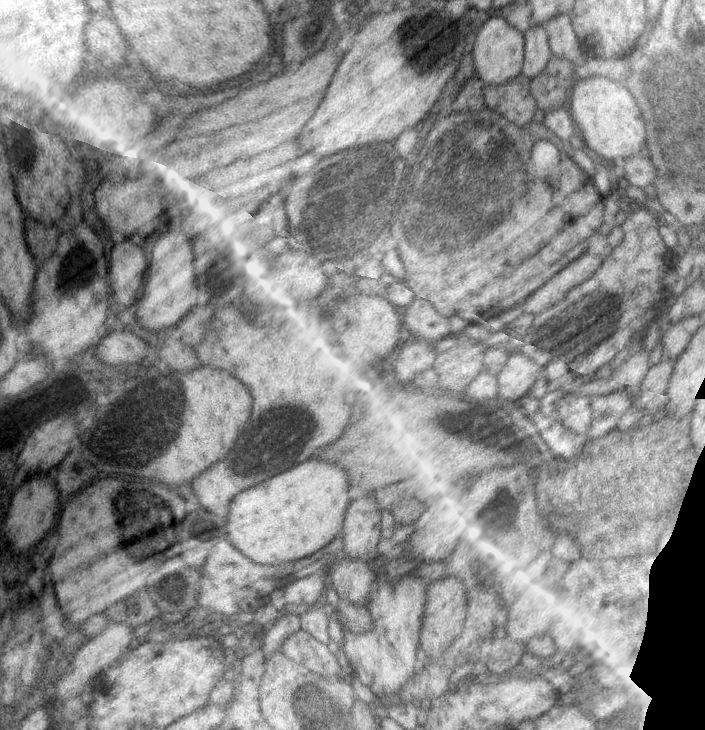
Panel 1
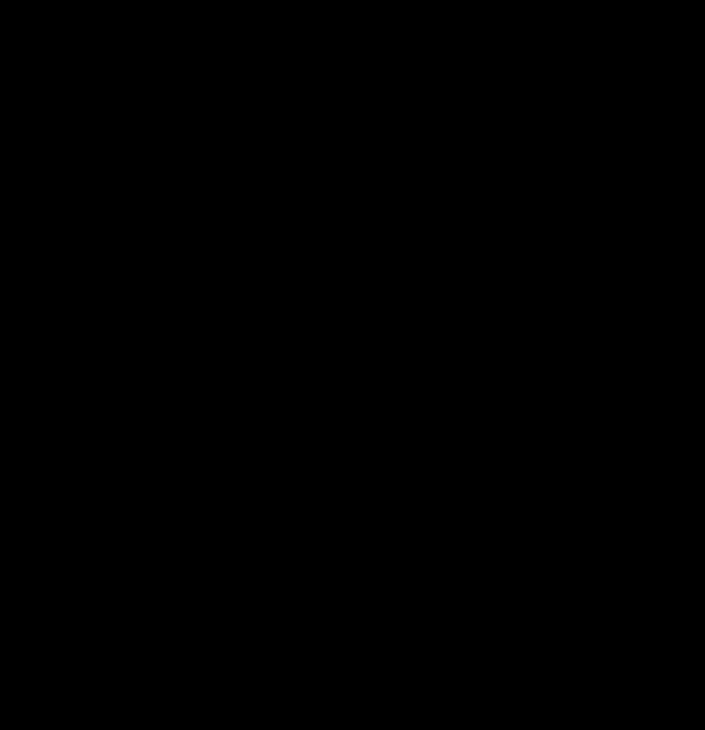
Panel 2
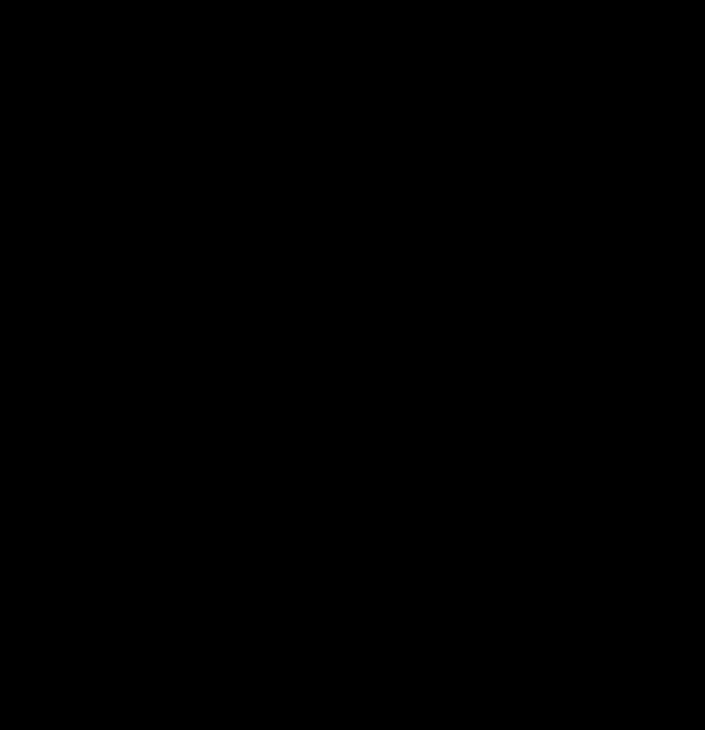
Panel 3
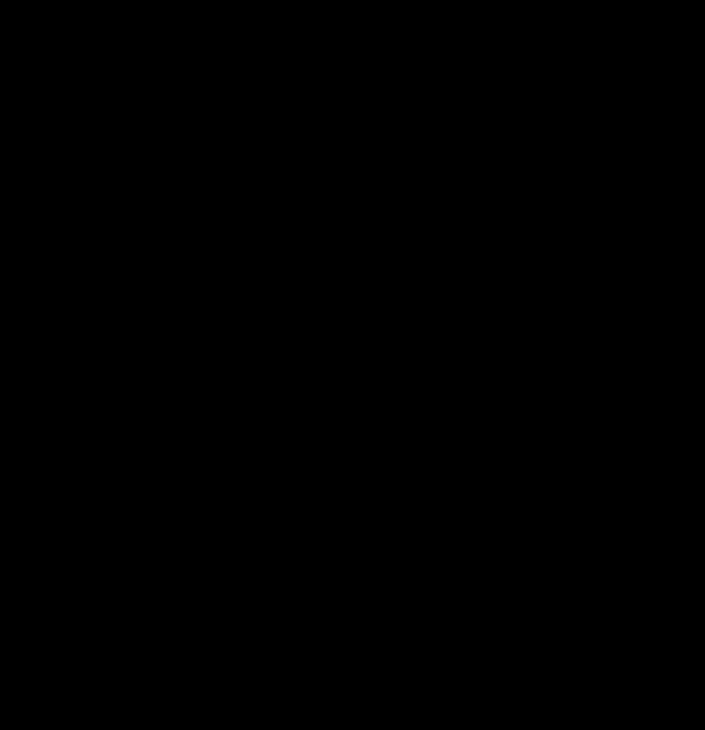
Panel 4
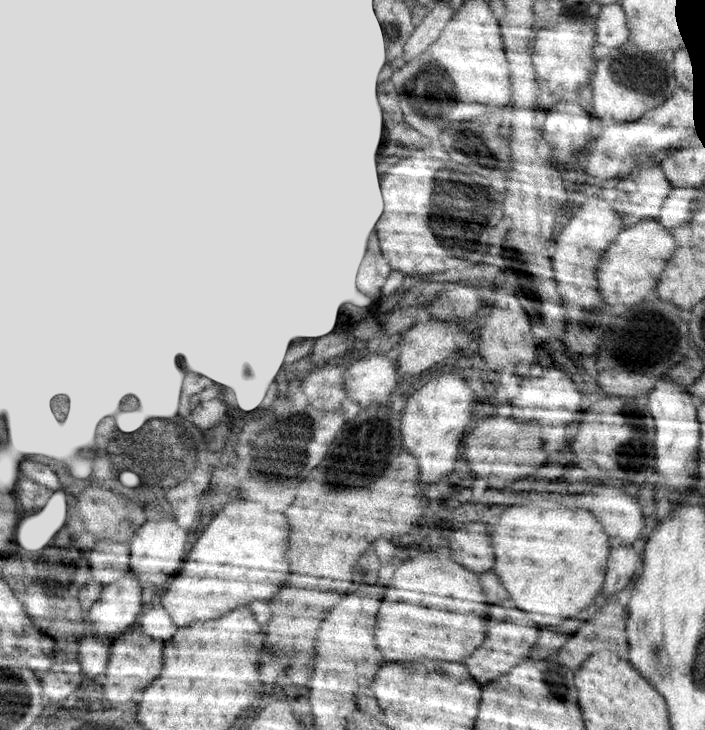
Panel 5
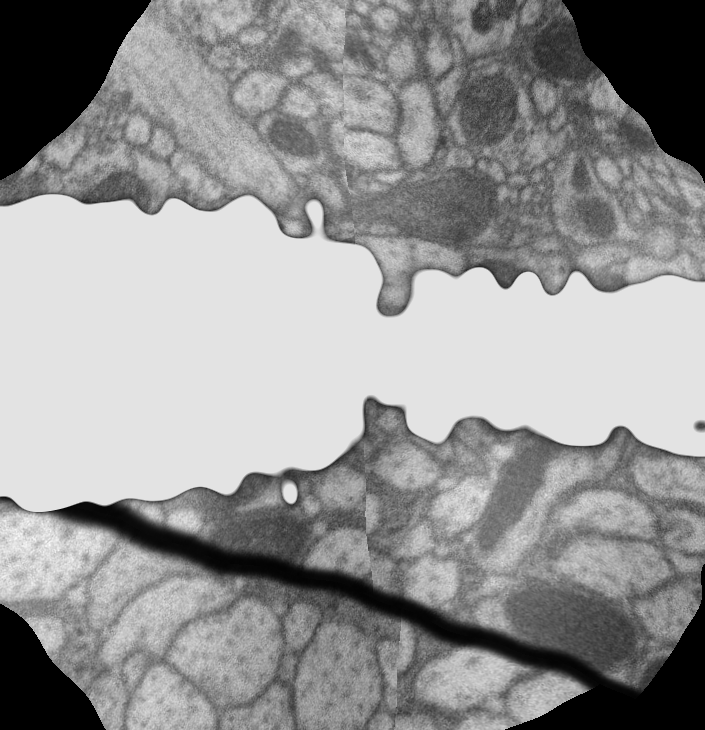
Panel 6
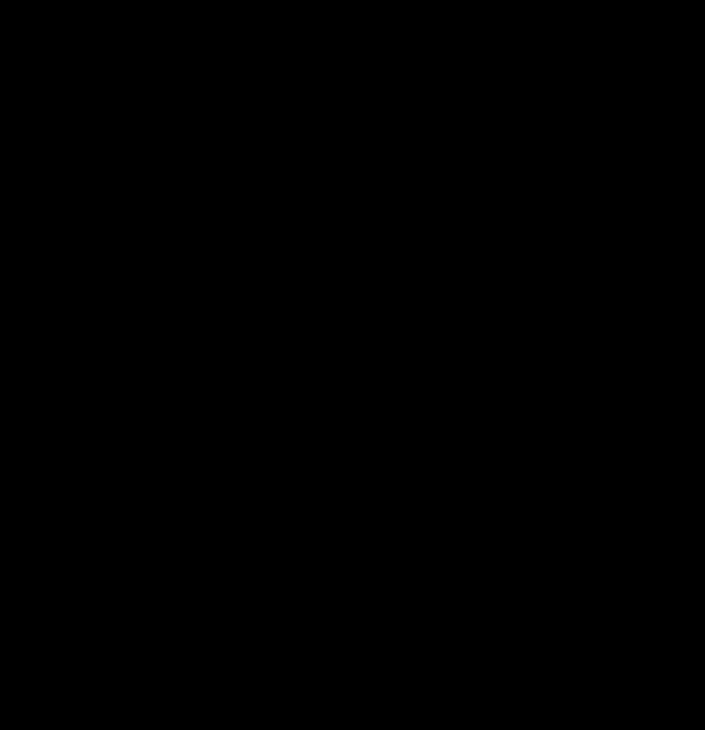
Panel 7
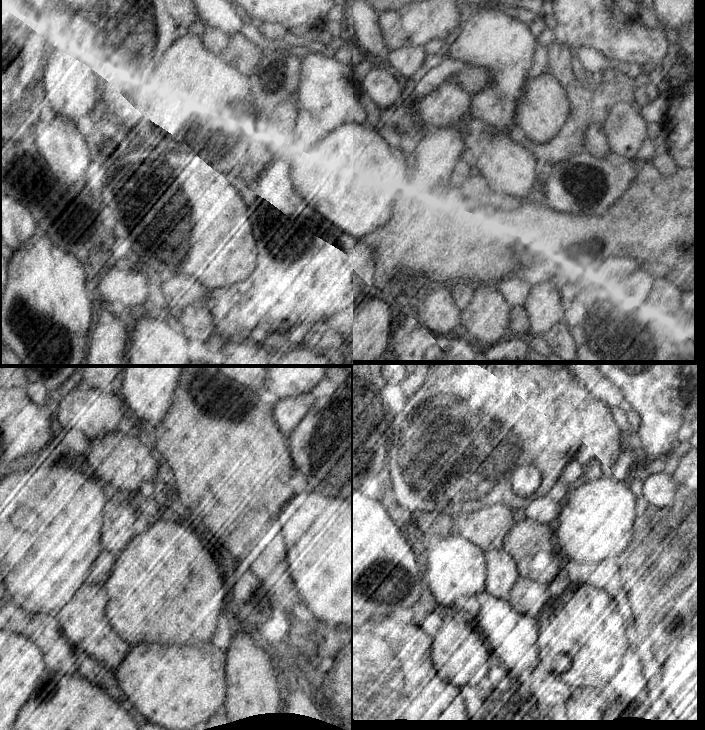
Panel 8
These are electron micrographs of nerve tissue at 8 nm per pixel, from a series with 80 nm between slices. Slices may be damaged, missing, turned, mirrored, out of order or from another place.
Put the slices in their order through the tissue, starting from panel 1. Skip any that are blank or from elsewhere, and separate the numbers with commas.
1, 8, 5, 6

